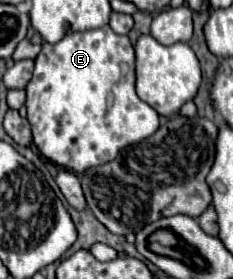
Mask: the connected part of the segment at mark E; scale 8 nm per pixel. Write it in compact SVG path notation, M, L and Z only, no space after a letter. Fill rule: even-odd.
M65 26L65 36L57 44L43 42L35 58L33 78L27 84L27 120L33 130L33 142L39 152L53 164L75 174L87 168L111 162L129 146L149 138L159 128L159 114L135 94L135 52L127 36L115 34L109 26L73 32Z

